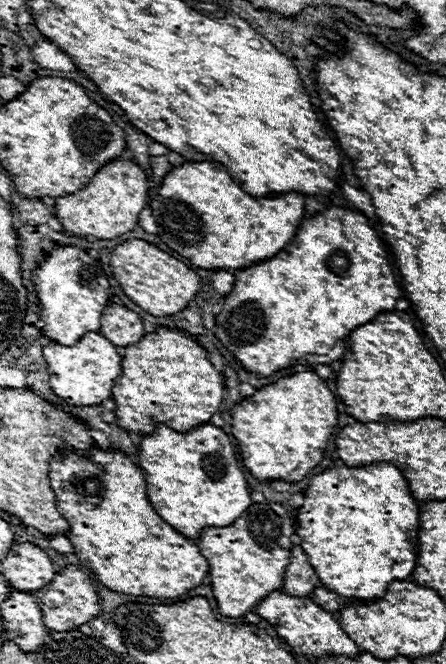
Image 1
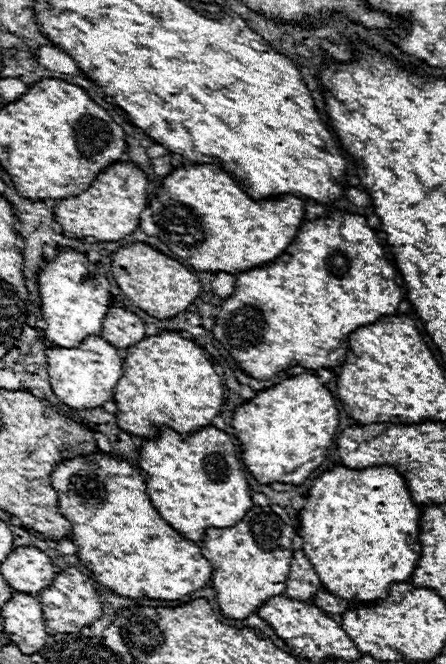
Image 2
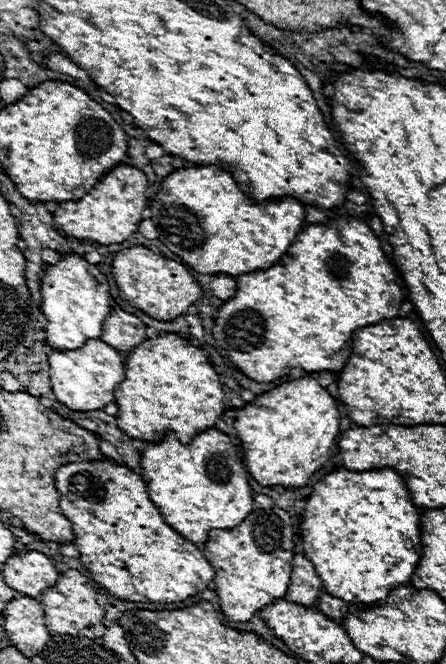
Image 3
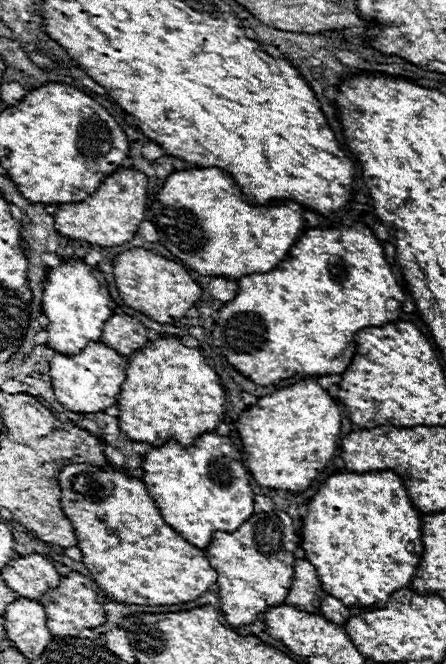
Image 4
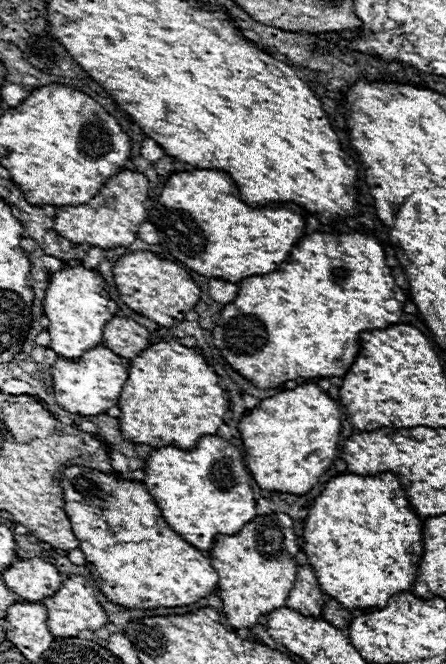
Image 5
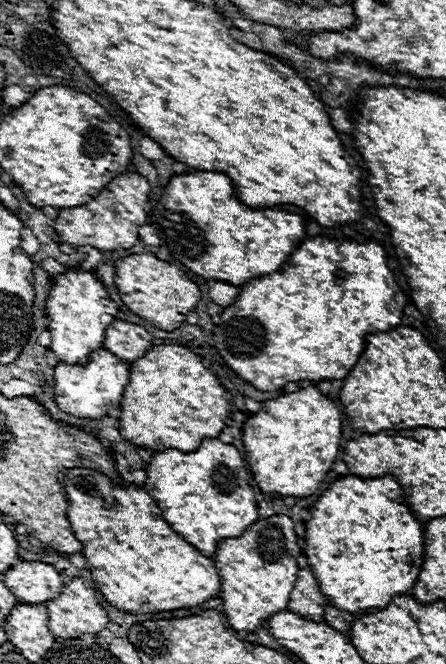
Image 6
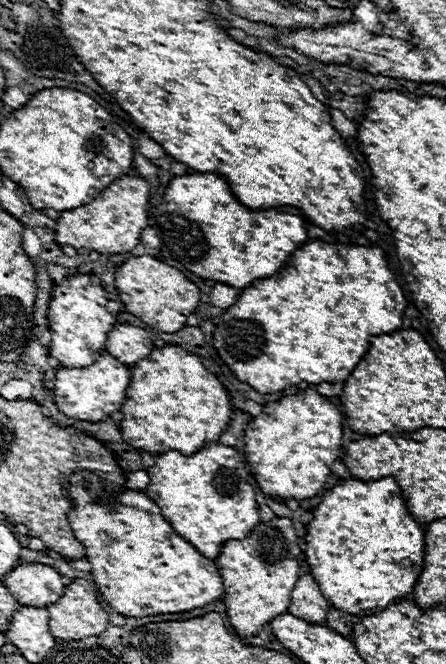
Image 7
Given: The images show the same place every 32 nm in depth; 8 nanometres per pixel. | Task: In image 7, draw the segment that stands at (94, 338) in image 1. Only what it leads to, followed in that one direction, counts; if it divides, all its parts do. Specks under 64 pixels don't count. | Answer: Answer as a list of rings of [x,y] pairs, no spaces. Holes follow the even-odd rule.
[[[102,352],[94,364],[84,366],[84,368],[58,366],[54,402],[60,408],[60,412],[64,412],[70,418],[98,422],[122,408],[128,384],[130,384],[130,368],[118,362],[108,352]]]

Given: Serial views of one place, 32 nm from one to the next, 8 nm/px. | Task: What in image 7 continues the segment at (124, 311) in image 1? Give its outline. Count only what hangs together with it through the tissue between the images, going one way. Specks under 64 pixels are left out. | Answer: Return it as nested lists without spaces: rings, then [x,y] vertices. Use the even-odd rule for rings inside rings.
[[[122,322],[112,326],[106,340],[106,350],[126,366],[134,366],[138,360],[146,358],[152,348],[154,344],[146,330]]]

